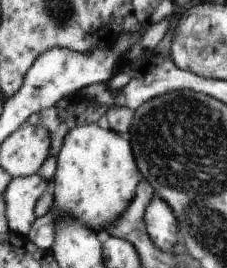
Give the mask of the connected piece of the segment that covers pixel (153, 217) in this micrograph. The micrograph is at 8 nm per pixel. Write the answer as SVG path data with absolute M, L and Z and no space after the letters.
M155 198L149 202L149 206L145 208L145 232L149 236L149 240L153 242L153 246L159 252L171 252L175 242L177 242L177 218L173 216L173 210L167 206L165 200Z

